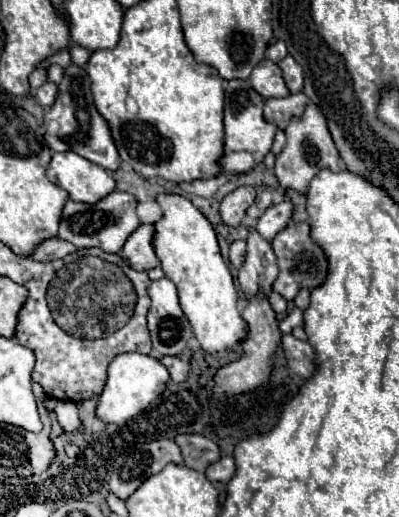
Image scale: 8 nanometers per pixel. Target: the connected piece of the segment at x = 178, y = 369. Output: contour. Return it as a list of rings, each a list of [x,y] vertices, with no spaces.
[[[180,355],[174,357],[160,357],[160,361],[166,365],[166,369],[170,371],[170,377],[174,383],[186,381],[186,377],[190,375],[190,361],[184,361]]]

